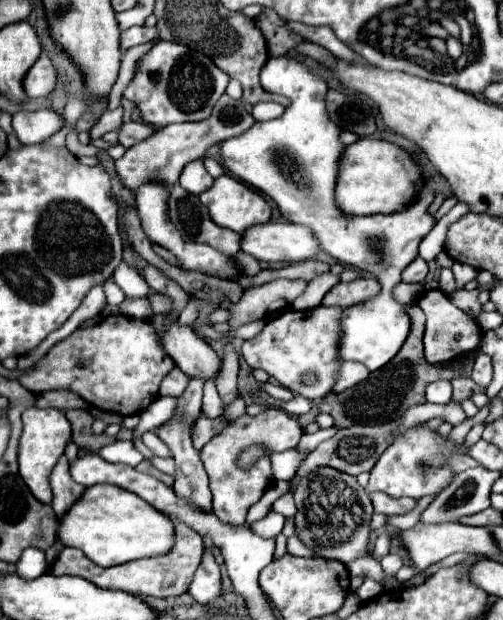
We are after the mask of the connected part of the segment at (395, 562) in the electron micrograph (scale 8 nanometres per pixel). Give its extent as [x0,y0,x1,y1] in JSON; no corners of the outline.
[380,554,404,576]

